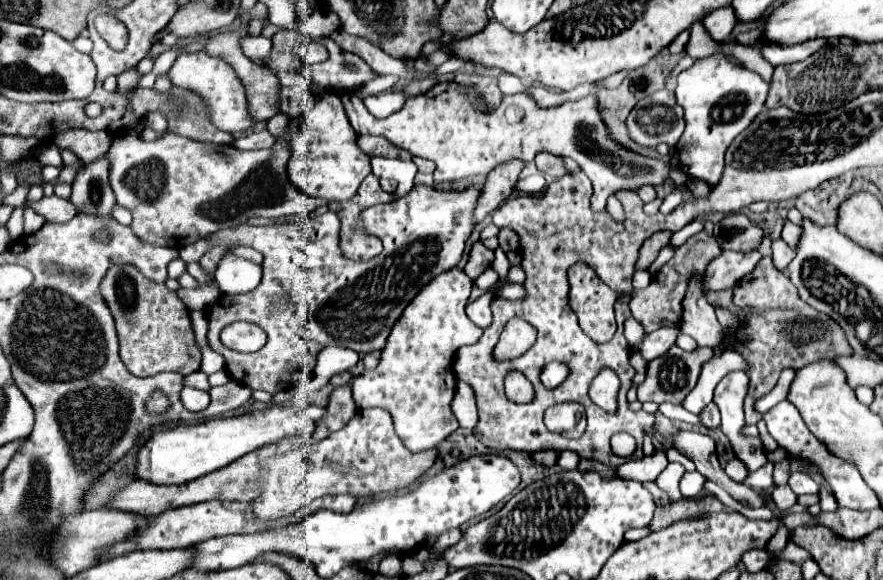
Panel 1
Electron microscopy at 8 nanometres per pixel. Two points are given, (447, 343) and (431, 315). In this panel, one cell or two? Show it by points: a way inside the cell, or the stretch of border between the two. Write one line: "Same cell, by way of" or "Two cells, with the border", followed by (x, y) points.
Same cell, by way of (434, 330)

